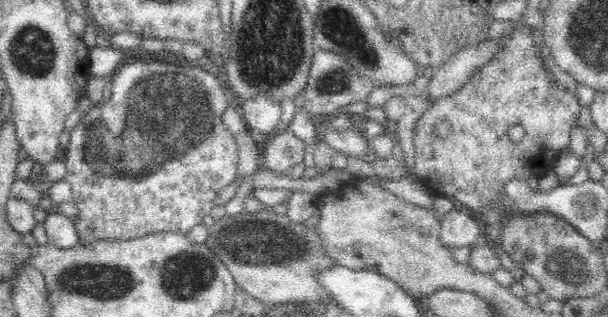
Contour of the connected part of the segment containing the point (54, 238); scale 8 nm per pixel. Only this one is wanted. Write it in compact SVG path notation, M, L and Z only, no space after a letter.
M49 211L43 223L48 243L60 249L73 248L79 244L77 227L71 217L63 216L59 211Z

